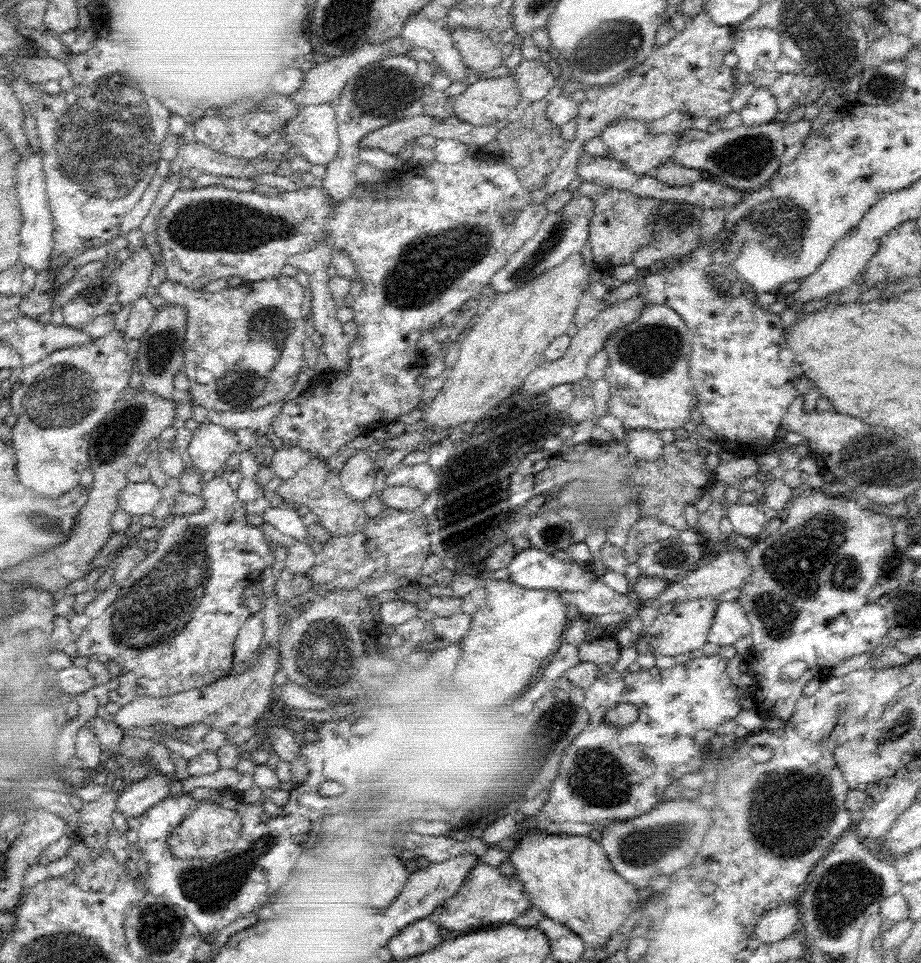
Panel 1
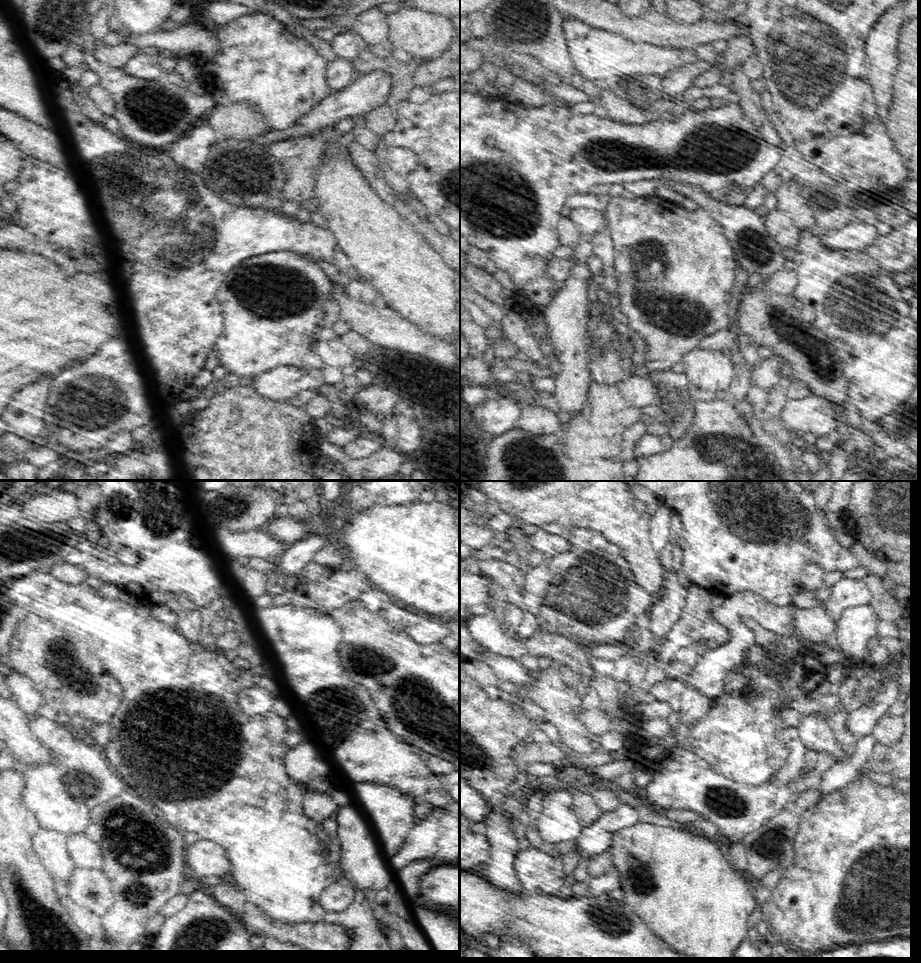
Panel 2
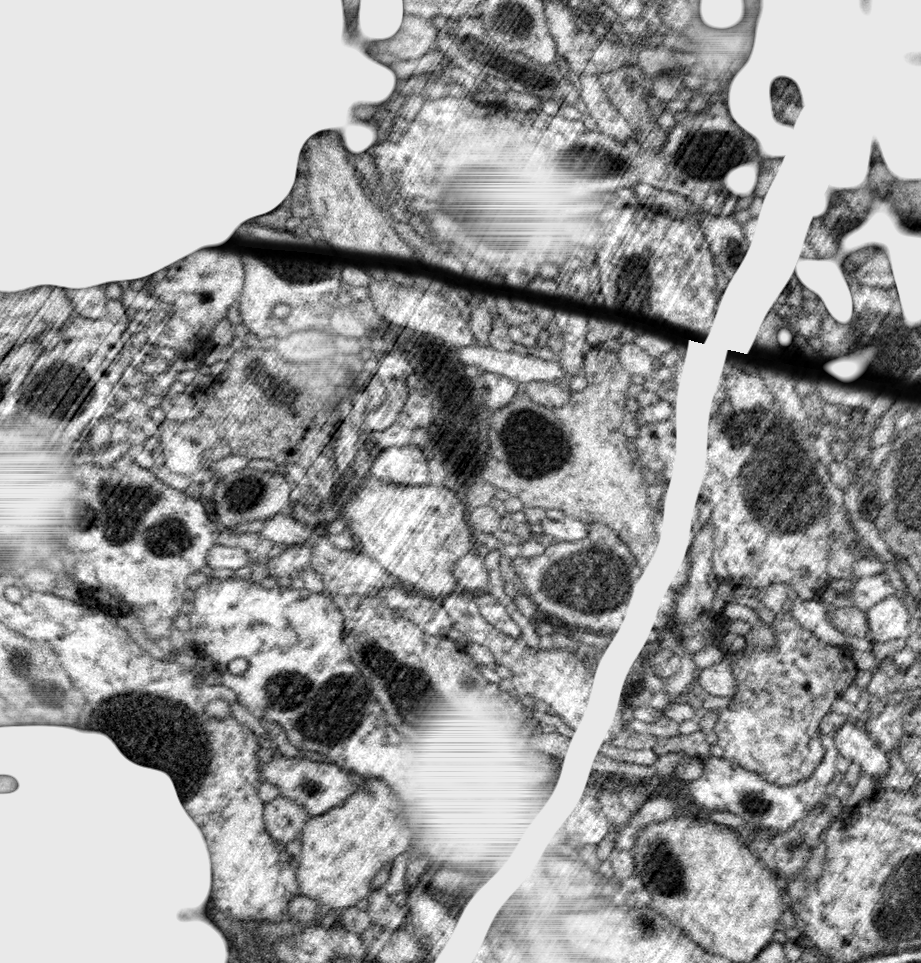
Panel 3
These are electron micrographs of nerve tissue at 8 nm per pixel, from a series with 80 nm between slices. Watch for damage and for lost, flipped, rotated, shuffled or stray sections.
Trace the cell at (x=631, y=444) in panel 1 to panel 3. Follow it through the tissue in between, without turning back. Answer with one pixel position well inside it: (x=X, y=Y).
(x=306, y=348)

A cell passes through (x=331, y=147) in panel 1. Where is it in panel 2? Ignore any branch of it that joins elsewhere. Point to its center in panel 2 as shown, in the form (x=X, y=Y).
(x=599, y=54)

